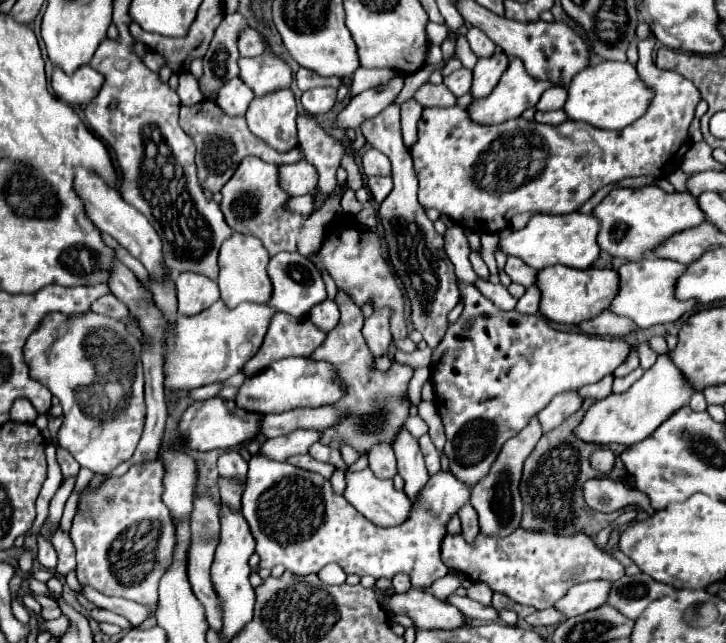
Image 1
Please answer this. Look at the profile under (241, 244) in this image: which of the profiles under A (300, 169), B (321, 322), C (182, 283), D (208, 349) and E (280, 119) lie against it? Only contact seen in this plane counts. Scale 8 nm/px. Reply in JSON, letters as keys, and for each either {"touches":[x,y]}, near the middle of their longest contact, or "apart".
{"A":"apart","B":"apart","C":{"touches":[218,289]},"D":{"touches":[241,302]},"E":"apart"}

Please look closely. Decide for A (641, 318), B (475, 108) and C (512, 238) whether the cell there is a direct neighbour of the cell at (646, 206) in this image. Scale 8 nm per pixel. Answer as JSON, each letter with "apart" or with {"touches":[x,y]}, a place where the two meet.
{"A":{"touches":[639,259]},"B":"apart","C":{"touches":[599,230]}}

